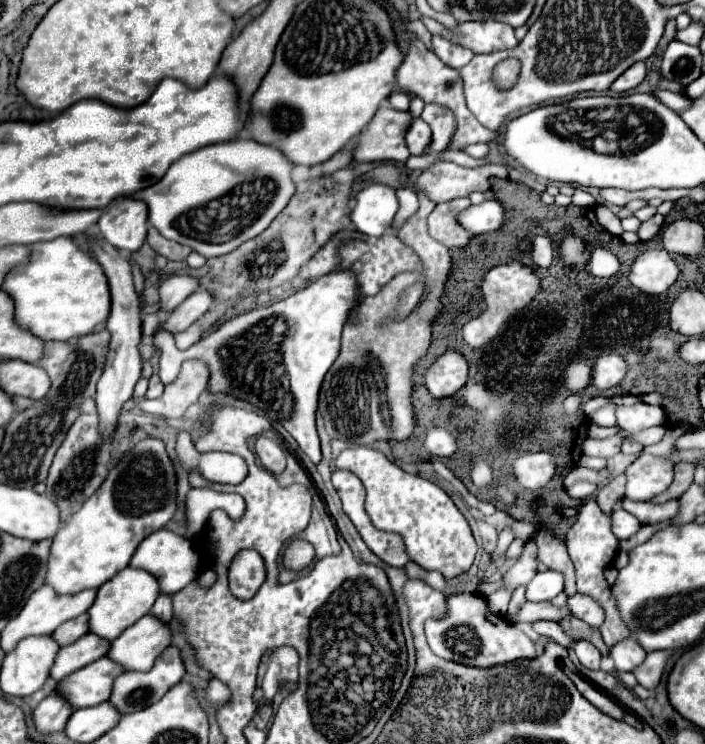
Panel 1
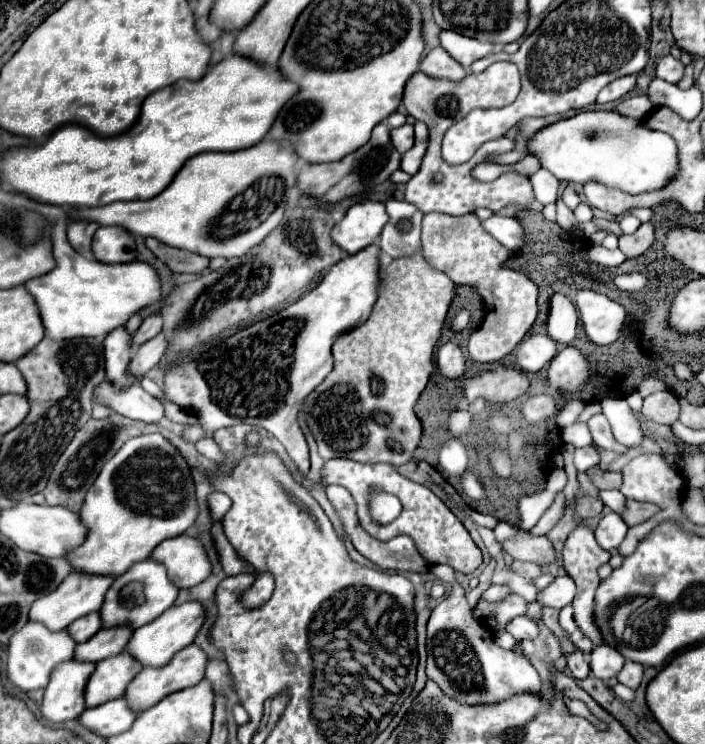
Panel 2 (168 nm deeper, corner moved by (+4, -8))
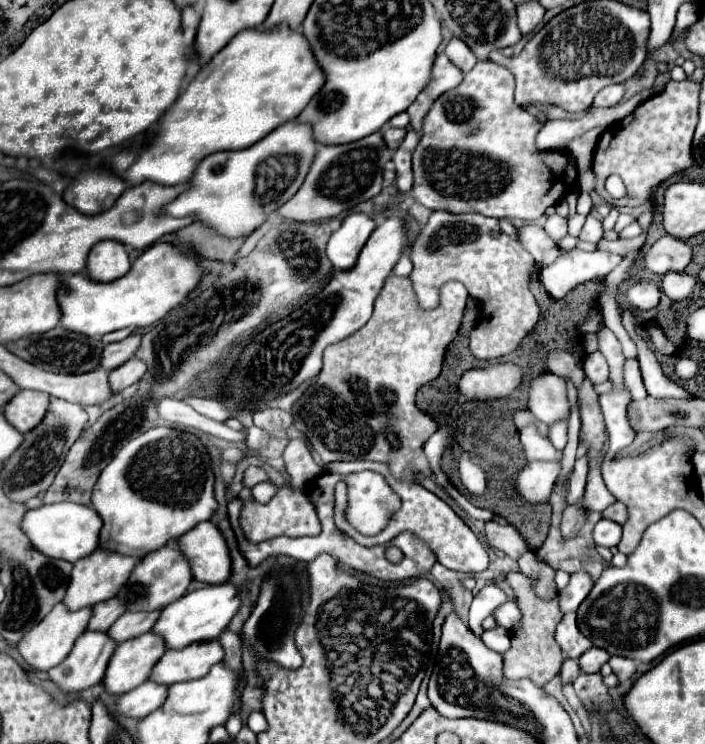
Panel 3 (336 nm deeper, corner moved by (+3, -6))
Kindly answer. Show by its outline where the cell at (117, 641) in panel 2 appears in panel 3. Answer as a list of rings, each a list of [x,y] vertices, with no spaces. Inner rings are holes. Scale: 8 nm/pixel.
[[[155,609],[155,611],[127,611],[125,615],[121,615],[121,619],[117,619],[117,623],[113,623],[113,627],[107,633],[117,643],[139,637],[139,635],[153,629],[159,615],[161,615],[161,609]]]

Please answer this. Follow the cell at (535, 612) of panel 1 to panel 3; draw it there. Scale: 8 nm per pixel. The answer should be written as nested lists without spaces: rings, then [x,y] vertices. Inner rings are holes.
[[[489,583],[485,585],[473,599],[471,603],[471,611],[469,611],[469,627],[475,635],[481,635],[483,633],[483,619],[489,617],[501,603],[505,603],[507,597],[505,593],[495,585],[495,583]]]

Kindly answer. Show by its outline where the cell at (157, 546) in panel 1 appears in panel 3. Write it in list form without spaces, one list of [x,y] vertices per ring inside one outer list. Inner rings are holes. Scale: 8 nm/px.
[[[201,521],[179,539],[183,555],[191,563],[193,577],[201,583],[225,583],[231,577],[227,541],[213,521]]]

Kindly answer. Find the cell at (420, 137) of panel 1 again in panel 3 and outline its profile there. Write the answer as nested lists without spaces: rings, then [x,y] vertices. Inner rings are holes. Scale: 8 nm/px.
[[[387,127],[385,131],[383,131],[383,139],[385,139],[385,145],[389,147],[389,149],[397,149],[399,145],[401,145],[401,139],[405,137],[405,129],[391,129],[391,127]]]

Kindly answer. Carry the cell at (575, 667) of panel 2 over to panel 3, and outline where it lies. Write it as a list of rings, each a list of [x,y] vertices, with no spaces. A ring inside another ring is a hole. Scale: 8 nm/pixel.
[[[567,659],[559,671],[559,677],[561,677],[561,685],[567,685],[567,683],[573,683],[577,679],[577,675],[581,673],[579,669],[579,663],[575,659]]]

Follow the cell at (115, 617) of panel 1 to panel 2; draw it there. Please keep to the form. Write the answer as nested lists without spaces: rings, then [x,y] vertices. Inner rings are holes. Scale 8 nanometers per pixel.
[[[152,559],[140,561],[140,563],[132,565],[122,577],[118,577],[110,585],[110,589],[106,593],[106,599],[104,599],[102,607],[100,607],[102,629],[118,627],[118,625],[138,629],[138,627],[146,625],[148,621],[152,621],[154,617],[158,617],[160,613],[164,613],[168,607],[172,607],[176,597],[178,597],[178,587],[168,583],[164,565],[160,565],[160,563],[152,561]]]

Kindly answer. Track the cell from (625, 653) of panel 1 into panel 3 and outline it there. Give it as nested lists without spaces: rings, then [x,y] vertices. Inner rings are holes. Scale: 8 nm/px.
[[[591,647],[589,651],[585,651],[581,657],[579,657],[579,667],[583,673],[593,673],[593,671],[599,671],[599,667],[603,663],[609,661],[609,653],[607,651],[601,651],[599,647]]]

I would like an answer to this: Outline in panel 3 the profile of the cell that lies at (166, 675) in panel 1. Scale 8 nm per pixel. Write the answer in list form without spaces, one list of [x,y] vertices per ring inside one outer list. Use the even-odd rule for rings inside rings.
[[[219,639],[205,643],[191,643],[179,651],[167,651],[151,671],[151,679],[157,683],[173,685],[177,681],[201,679],[209,669],[225,657]]]

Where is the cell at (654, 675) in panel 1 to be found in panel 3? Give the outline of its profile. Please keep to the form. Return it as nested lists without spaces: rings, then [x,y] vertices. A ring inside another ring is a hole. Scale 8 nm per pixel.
[[[611,657],[609,665],[611,665],[613,673],[619,677],[619,681],[629,679],[635,673],[635,669],[637,669],[637,661],[627,659],[627,657]]]

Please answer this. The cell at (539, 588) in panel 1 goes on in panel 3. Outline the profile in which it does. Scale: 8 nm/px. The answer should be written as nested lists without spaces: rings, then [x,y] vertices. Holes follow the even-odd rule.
[[[579,571],[571,575],[569,585],[559,591],[561,595],[561,611],[577,611],[577,607],[581,605],[581,601],[589,595],[593,587],[593,577],[587,571]]]

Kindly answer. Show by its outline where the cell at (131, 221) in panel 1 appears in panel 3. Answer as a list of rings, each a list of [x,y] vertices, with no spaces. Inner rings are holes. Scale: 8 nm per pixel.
[[[101,241],[97,243],[87,257],[87,277],[97,283],[109,283],[123,277],[129,271],[129,255],[125,245],[117,241]]]

